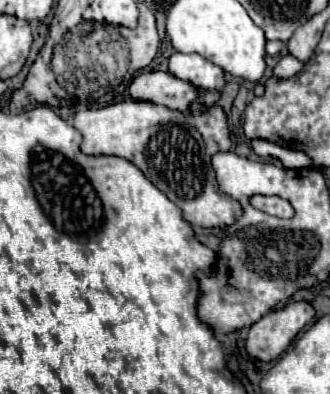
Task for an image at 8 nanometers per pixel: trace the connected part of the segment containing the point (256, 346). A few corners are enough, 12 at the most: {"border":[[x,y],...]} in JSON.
{"border":[[306,301],[266,313],[250,327],[246,351],[278,359],[314,319]]}

